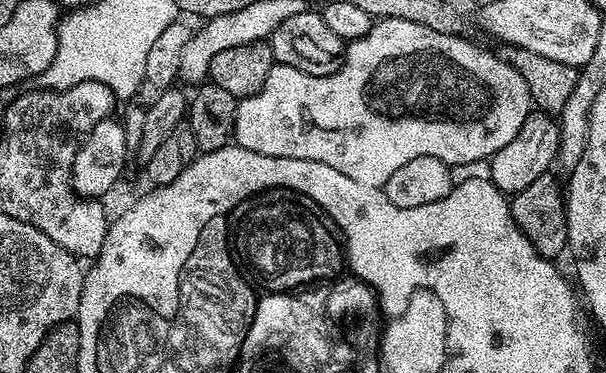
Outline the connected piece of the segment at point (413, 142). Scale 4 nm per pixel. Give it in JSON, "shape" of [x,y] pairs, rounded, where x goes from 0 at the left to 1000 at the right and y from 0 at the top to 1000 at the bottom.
{"shape":[[[629,48],[617,62],[611,86],[602,88],[589,107],[574,110],[569,131],[569,155],[561,188],[545,204],[508,204],[487,177],[467,177],[452,169],[450,185],[441,198],[441,220],[434,220],[431,244],[419,257],[406,257],[393,276],[391,298],[384,306],[383,373],[389,394],[406,397],[414,408],[441,413],[454,424],[493,424],[495,429],[512,429],[513,434],[533,434],[533,445],[546,445],[551,456],[559,456],[559,466],[573,466],[586,488],[599,499],[634,507],[639,477],[658,456],[658,445],[672,445],[672,434],[680,434],[685,424],[724,424],[724,434],[743,445],[752,440],[787,440],[805,432],[856,349],[865,338],[866,319],[873,314],[876,298],[876,271],[870,220],[843,174],[828,161],[825,147],[799,139],[787,118],[779,118],[767,97],[746,97],[731,91],[724,80],[711,80],[691,59],[672,59],[658,48]]]}

